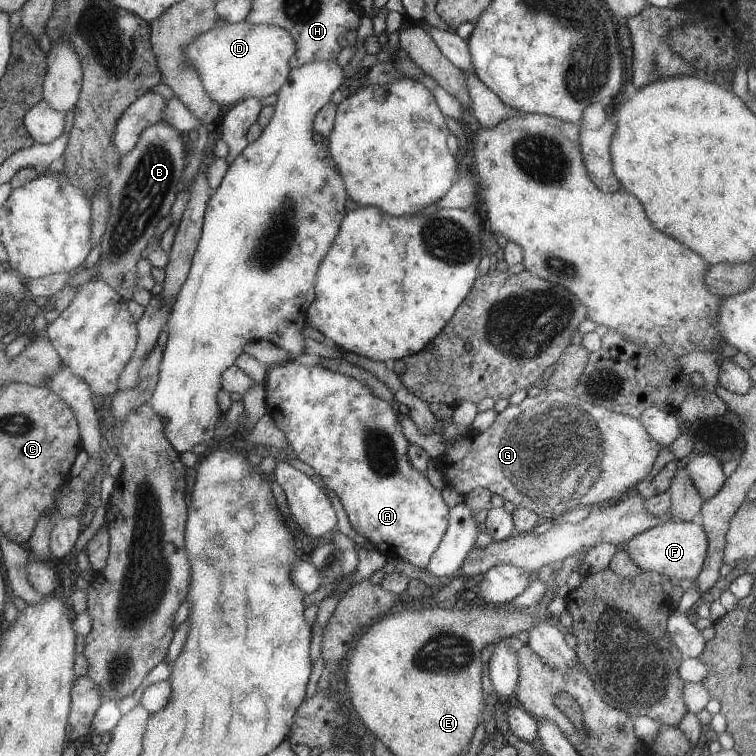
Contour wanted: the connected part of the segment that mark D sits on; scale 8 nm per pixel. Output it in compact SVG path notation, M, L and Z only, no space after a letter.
M246 21L224 23L201 33L185 50L203 80L211 99L226 111L246 99L276 94L289 80L290 62L297 54L298 42L289 30L274 25L255 25Z

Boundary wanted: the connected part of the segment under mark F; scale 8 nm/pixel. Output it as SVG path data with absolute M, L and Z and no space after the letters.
M698 519L692 521L666 520L661 525L633 536L622 550L628 553L636 568L669 576L674 582L683 578L696 580L705 566L709 537Z

